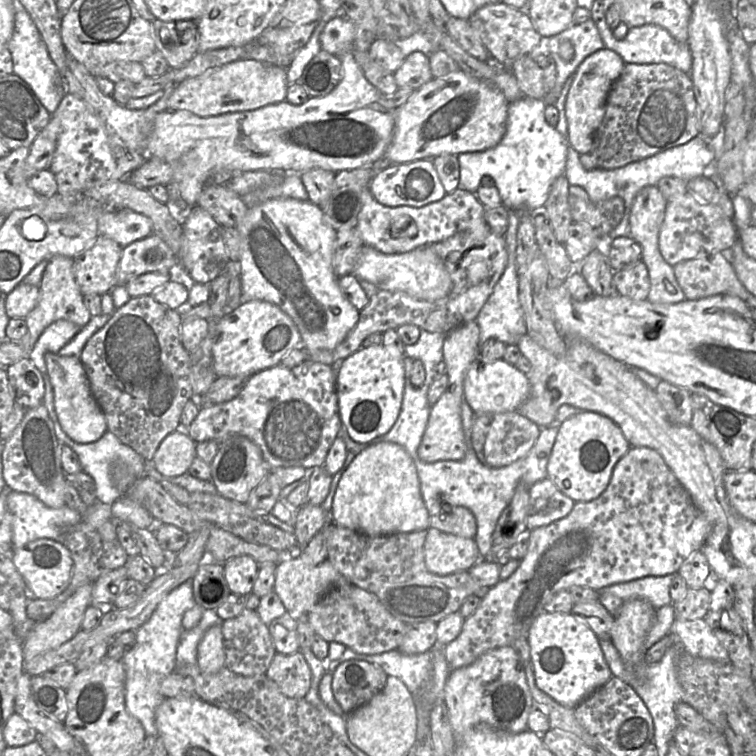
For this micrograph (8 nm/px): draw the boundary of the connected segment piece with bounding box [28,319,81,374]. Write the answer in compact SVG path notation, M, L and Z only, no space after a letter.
M60 319L53 322L39 336L28 358L42 374L47 374L45 354L57 354L80 329L81 327L68 320Z

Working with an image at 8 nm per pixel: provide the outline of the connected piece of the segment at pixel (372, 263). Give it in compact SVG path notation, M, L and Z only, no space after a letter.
M363 245L352 274L359 280L373 283L379 289L403 291L416 299L425 301L442 299L449 294L452 288L449 272L429 245L397 254L384 254L373 247Z

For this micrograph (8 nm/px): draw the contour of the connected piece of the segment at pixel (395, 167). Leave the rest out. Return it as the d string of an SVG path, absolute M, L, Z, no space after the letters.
M430 159L392 164L379 172L375 172L370 181L369 189L376 201L388 207L422 207L442 199L447 194Z

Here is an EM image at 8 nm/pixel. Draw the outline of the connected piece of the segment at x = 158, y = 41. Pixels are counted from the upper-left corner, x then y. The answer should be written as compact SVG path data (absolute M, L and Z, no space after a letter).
M197 20L152 21L155 46L171 69L184 67L198 52Z

